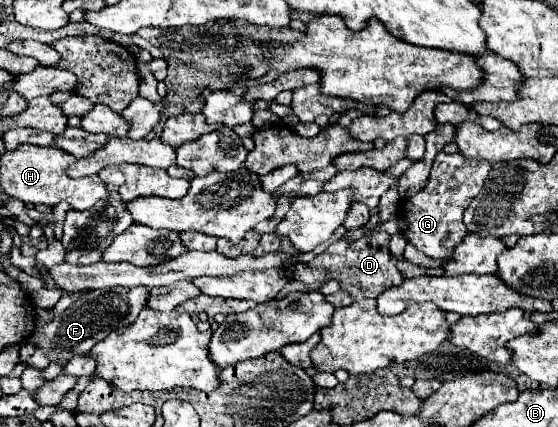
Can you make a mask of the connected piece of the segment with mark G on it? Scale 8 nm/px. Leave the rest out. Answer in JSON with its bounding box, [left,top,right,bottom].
[401,151,491,259]

